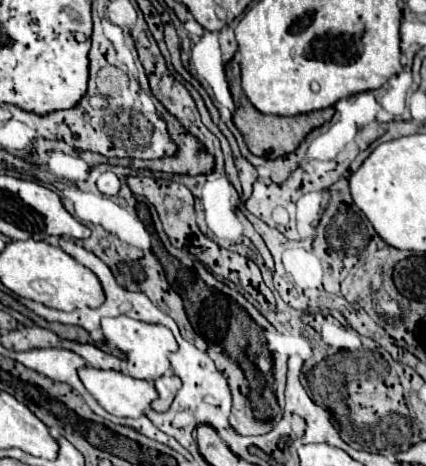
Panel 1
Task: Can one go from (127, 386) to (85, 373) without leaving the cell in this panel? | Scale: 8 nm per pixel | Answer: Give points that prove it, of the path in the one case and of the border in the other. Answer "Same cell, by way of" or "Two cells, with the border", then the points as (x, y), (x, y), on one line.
Same cell, by way of (106, 376)

